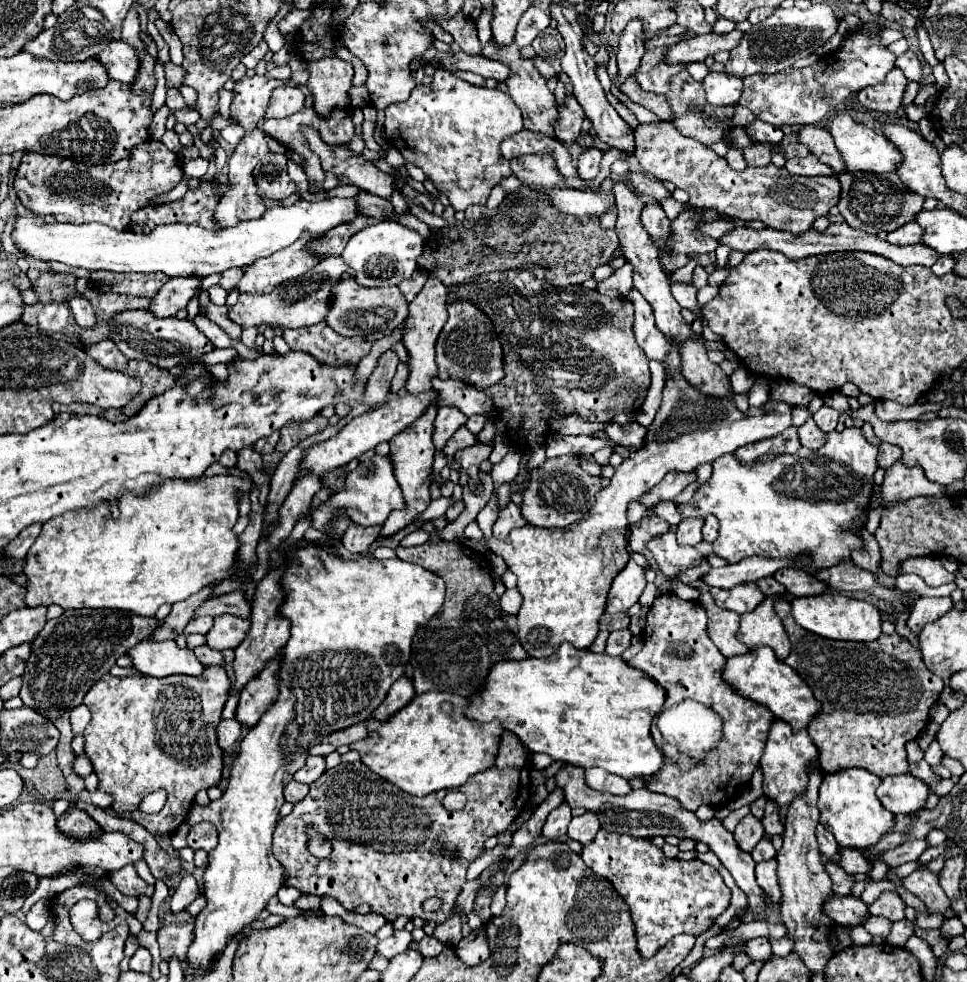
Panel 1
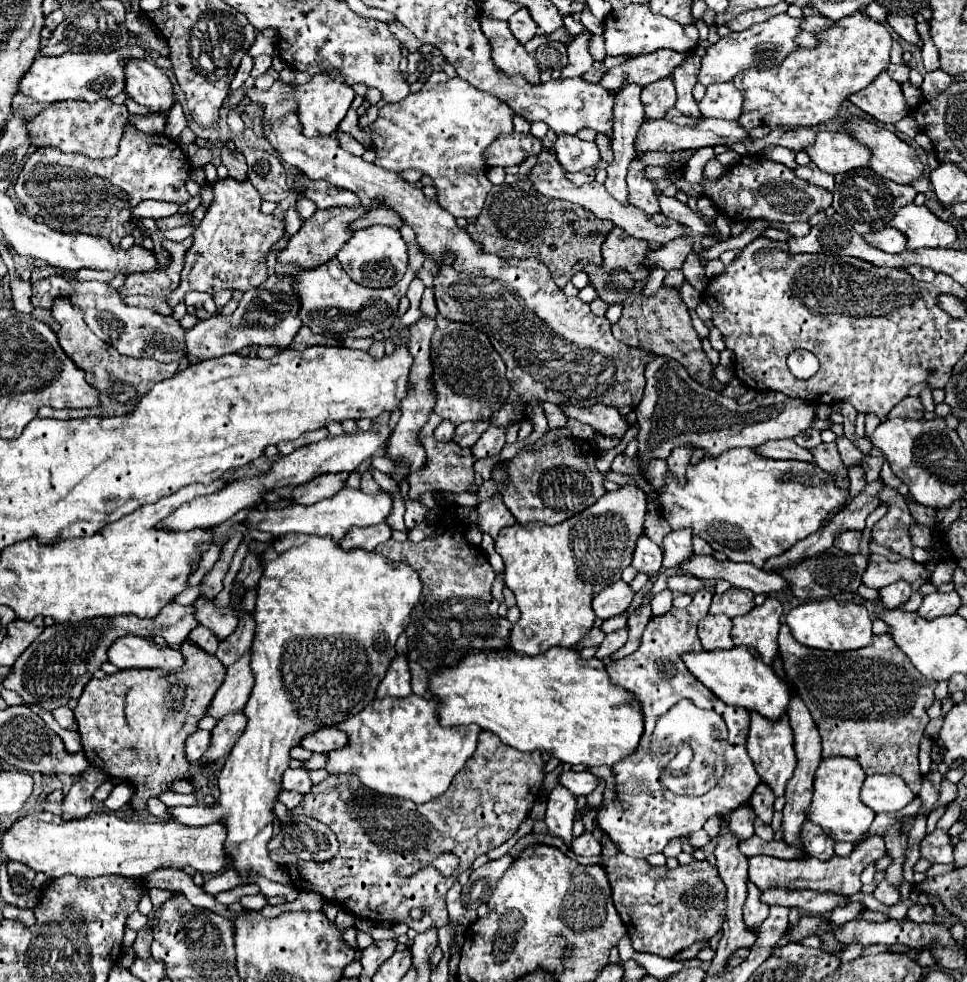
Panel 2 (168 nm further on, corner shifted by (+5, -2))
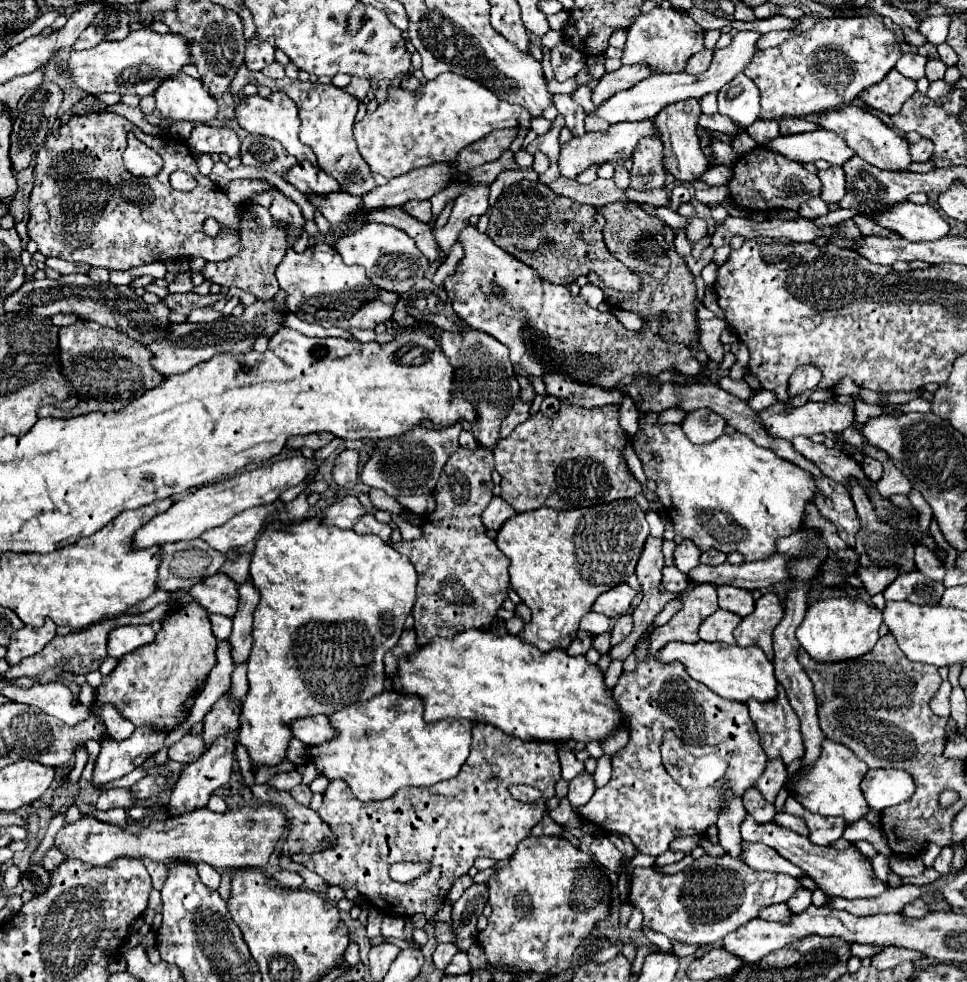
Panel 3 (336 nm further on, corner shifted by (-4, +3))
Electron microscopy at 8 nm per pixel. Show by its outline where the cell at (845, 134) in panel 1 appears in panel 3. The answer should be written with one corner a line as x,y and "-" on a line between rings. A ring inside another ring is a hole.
818,128
814,132
796,134
796,136
778,136
768,144
768,150
780,152
796,162
816,162
826,160
834,166
842,166
856,152
832,130

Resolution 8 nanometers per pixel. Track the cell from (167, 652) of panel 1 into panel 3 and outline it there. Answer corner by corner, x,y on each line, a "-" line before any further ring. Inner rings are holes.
148,624
114,628
114,632
110,632
110,636
108,636
108,656
122,658
122,656
138,650
140,646
152,644
154,638
156,638
156,632

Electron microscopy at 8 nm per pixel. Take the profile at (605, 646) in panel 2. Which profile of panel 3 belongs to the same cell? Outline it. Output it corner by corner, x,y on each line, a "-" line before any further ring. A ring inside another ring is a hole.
624,614
612,626
612,632
610,632
612,634
612,646
620,644
630,632
632,632
632,616
630,614

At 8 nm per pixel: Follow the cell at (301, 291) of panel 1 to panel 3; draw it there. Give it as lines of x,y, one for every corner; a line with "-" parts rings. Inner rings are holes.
278,290
278,294
270,300
256,300
254,304
246,306
242,316
222,316
216,322
210,324
172,324
172,336
168,336
168,340
156,340
156,344
148,344
148,348
152,350
154,358
152,358
152,366
164,374
178,374
178,372
186,372
192,366
206,362
210,358
214,358
216,354
246,354
252,350
256,338
264,336
264,338
272,338
282,326
284,326
284,318
286,318
286,292

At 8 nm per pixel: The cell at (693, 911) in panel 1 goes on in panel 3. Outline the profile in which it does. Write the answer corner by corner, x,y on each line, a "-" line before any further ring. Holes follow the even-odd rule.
708,856
694,860
688,870
678,874
664,874
650,868
634,868
630,876
628,902
638,908
644,916
644,926
678,940
682,944
714,944
726,934
740,928
748,920
756,918
758,912
770,904
786,902
794,892
802,888
800,880
788,874
754,872
732,856

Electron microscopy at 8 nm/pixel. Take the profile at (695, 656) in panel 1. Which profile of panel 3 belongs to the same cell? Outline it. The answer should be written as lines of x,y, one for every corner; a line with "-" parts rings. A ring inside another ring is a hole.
700,584
690,592
680,594
682,598
682,610
678,614
672,616
670,622
666,622
664,626
658,626
652,636
650,636
650,650
648,656
644,660
638,662
634,672
622,672
618,684
614,686
614,700
618,702
618,708
622,710
622,714
628,720
628,732
630,732
630,740
628,744
612,758
612,778
604,788
598,788
594,792
594,796
588,800
588,804
584,804
580,808
580,816
584,820
594,822
602,832
620,832
626,834
632,844
636,846
636,850
640,854
650,854
650,856
660,856
662,852
668,850
670,842
678,836
690,836
690,834
702,834
706,832
712,824
716,824
718,820
718,812
720,806
724,804
726,794
736,794
742,796
748,788
752,788
756,784
756,780
762,776
768,758
760,746
760,736
754,728
752,718
748,716
748,706
744,702
732,702
726,700
722,696
718,696
716,692
712,692
708,686
700,684
698,680
694,680
692,676
688,676
686,668
682,662
660,662
656,656
658,652
668,644
668,642
696,642
698,638
698,628
702,624
702,620
706,620
712,612
718,610
718,592
714,584
-
672,728
686,746
690,746
690,750
694,752
696,748
700,750
700,754
708,754
714,752
720,758
724,758
728,762
728,772
719,783
714,786
704,788
703,790
684,790
680,784
672,782
670,774
666,774
662,760
660,760
660,740
664,730

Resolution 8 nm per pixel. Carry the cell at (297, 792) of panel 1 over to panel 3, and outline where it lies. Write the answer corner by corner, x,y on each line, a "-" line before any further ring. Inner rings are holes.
298,784
296,788
292,788
292,790
290,790
290,794
294,796
294,800
296,800
296,802
300,802
300,804
304,804
304,806
308,806
308,804
310,804
312,792
310,792
310,788
308,788
306,784

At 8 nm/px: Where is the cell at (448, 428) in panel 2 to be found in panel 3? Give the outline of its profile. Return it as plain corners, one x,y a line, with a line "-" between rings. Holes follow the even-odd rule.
452,424
448,428
426,430
424,426
414,426
396,438
378,440
374,456
362,468
362,480
370,488
380,488
394,498
410,496
410,494
432,494
436,480
446,464
448,456
458,448
460,426

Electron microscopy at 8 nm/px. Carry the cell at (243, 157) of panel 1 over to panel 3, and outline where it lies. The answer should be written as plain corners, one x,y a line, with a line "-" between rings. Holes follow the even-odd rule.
242,202
242,204
238,204
238,212
240,212
240,224
238,224
240,252
222,262
206,262
206,266
200,270
200,274
212,284
220,284
226,288
236,286
244,292
254,294
258,300
268,300
278,292
278,282
276,282
274,272
288,248
288,242
286,242
288,224
276,222
272,218
272,214
268,212
268,208
264,208
260,204

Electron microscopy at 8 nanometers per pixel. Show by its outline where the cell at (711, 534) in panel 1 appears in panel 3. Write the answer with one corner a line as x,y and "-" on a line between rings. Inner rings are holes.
708,548
706,552
702,552
700,562
704,562
704,564
712,564
712,566
718,566
718,564
726,562
726,554
724,554
724,552
718,552
716,548

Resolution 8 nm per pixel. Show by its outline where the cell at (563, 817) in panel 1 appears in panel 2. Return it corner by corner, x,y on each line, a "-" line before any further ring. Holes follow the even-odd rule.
557,785
549,795
547,805
547,817
545,823
549,827
551,835
561,837
565,843
571,841
571,827
577,813
577,799
569,789
563,789
563,785

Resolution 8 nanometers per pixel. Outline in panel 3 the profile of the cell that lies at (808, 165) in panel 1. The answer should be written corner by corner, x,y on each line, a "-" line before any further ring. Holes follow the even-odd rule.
832,166
828,170
820,170
818,178
822,180
822,200
832,204
832,202
840,202
846,194
844,188
844,170
840,166

